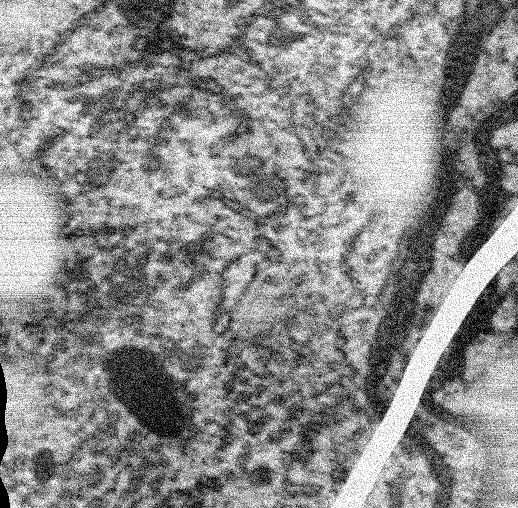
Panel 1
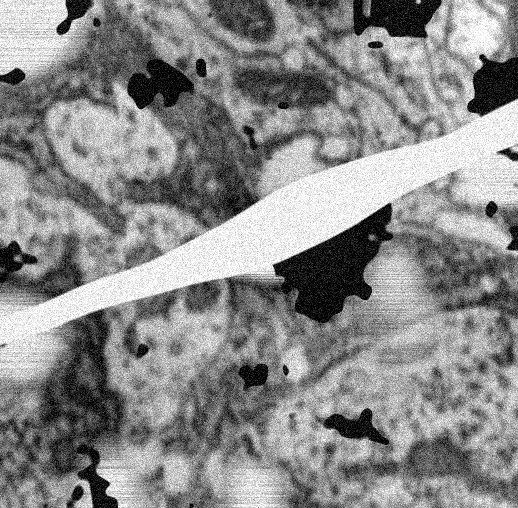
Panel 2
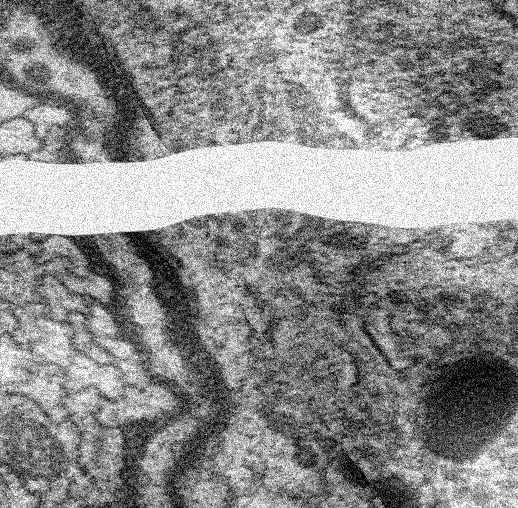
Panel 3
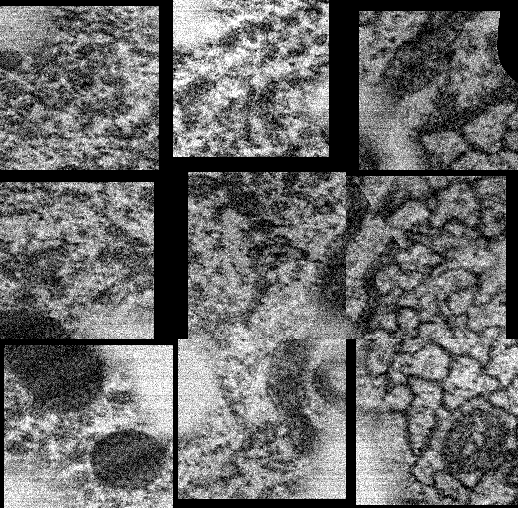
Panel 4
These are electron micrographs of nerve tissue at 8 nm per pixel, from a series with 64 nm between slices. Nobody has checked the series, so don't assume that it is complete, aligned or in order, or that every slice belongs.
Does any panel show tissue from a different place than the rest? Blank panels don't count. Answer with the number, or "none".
2

